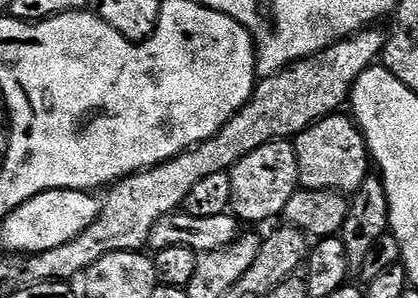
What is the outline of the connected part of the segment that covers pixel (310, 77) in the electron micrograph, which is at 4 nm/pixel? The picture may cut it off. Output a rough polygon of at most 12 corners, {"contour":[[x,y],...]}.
{"contour":[[369,27],[257,80],[210,139],[102,197],[100,218],[33,256],[66,281],[140,251],[198,179],[329,117],[383,54]]}

